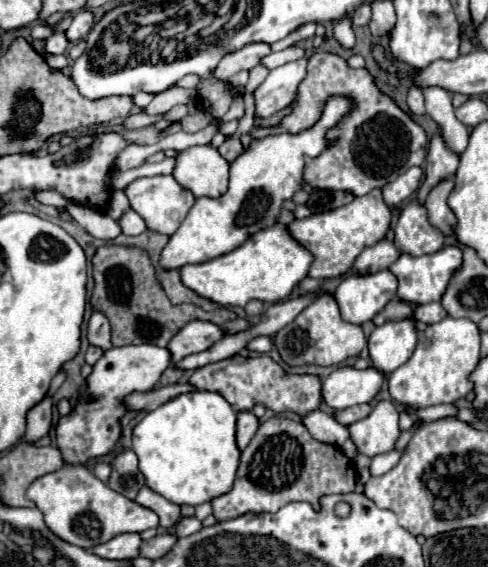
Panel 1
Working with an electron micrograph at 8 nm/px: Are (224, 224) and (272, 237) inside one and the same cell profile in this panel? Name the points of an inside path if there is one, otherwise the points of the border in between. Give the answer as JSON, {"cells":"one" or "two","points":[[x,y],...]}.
{"cells":"two","points":[[209,261],[234,251],[234,249],[243,245],[258,231],[272,227],[272,225],[277,223]]}

